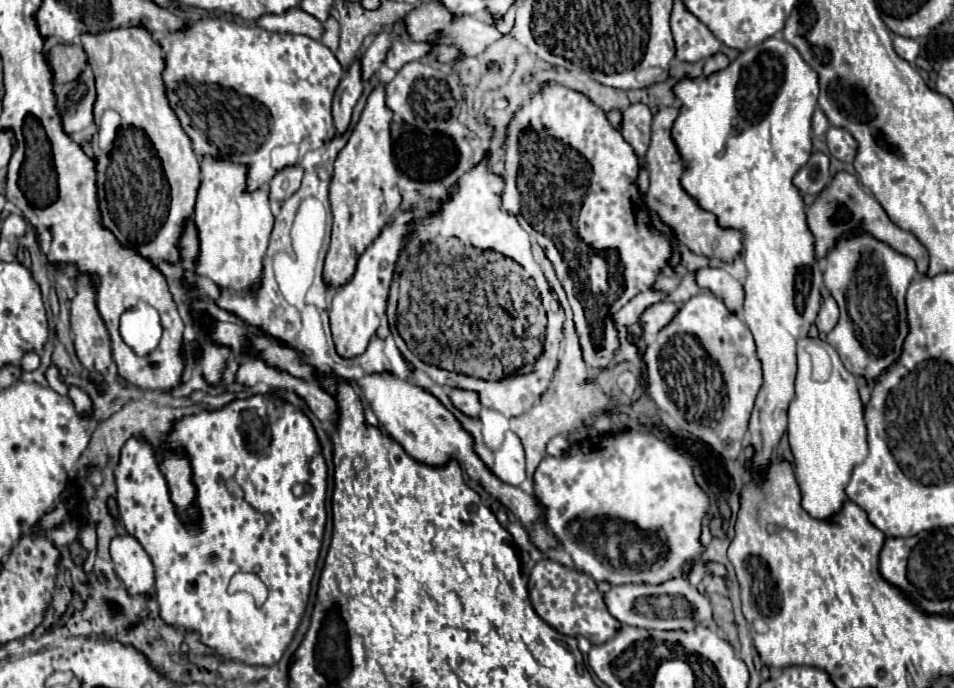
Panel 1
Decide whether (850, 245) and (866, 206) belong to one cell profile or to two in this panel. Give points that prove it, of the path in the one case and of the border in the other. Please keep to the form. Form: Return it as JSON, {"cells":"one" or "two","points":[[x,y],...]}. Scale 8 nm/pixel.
{"cells":"two","points":[[822,261],[827,252],[833,248],[835,242],[842,235],[854,233],[872,234],[877,240],[886,242],[893,250],[905,256]]}

